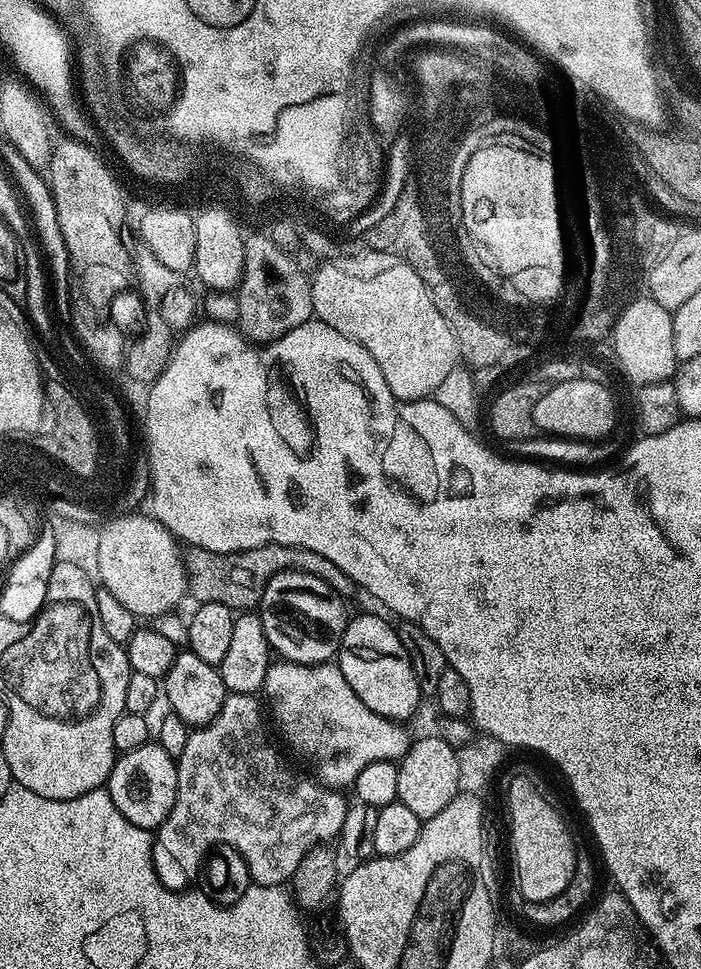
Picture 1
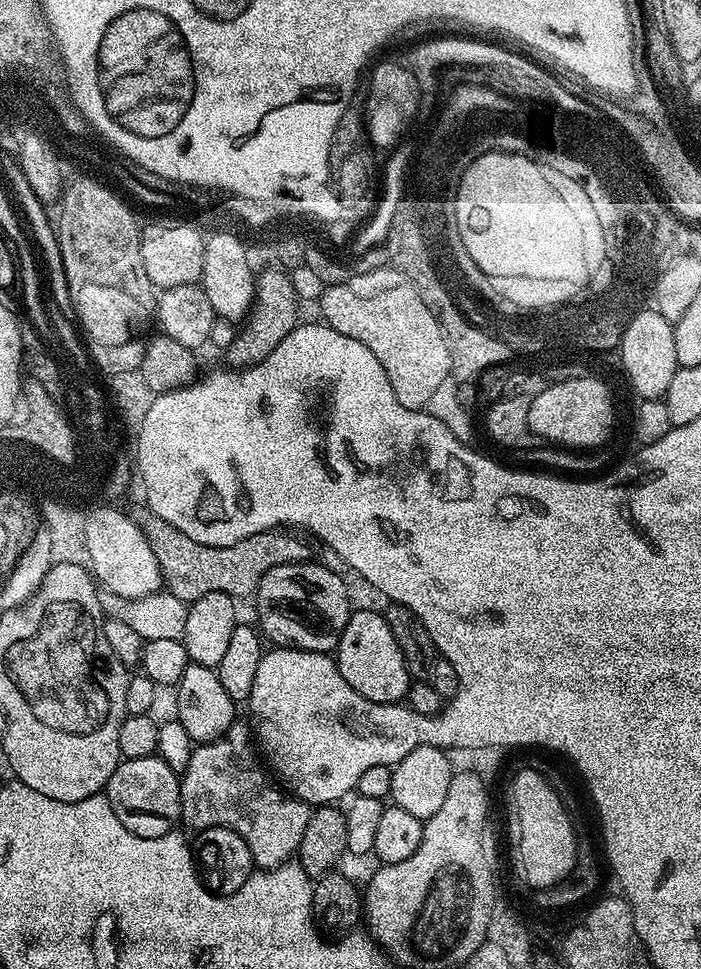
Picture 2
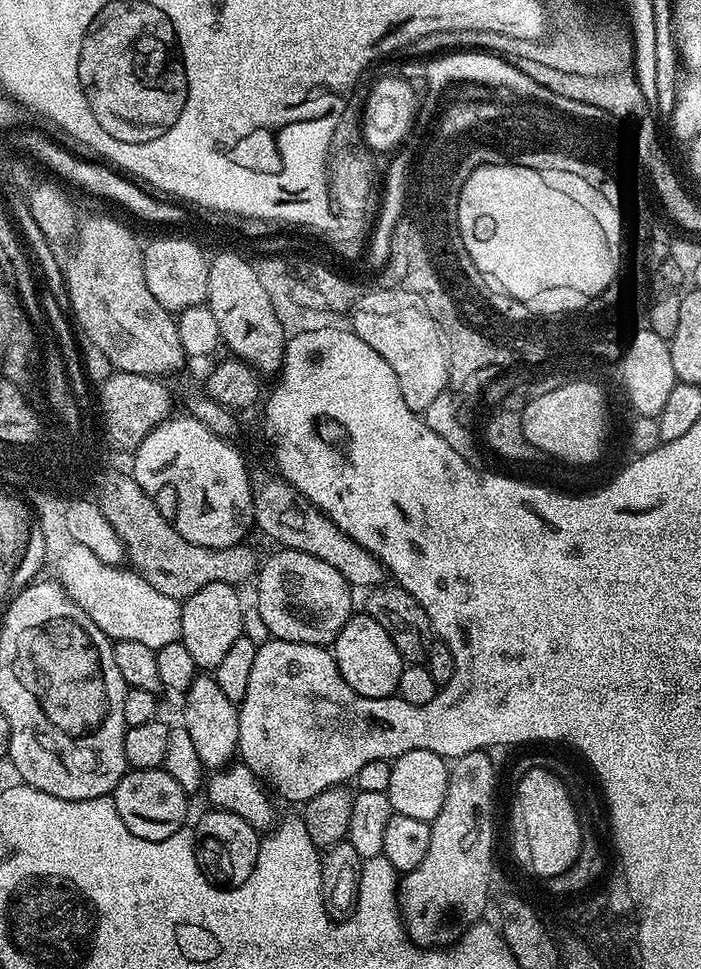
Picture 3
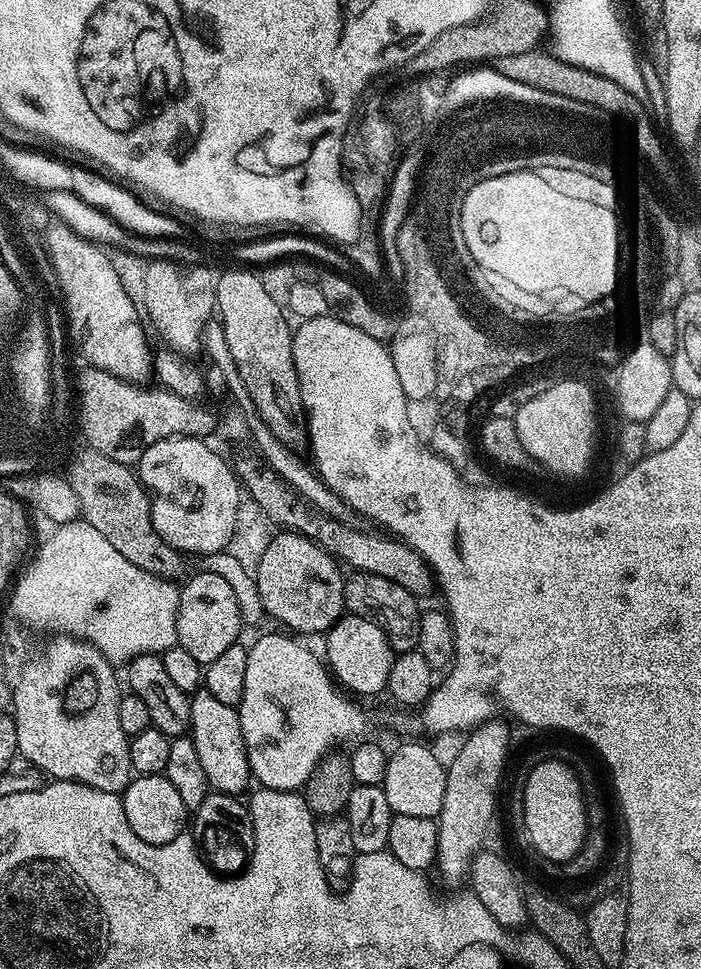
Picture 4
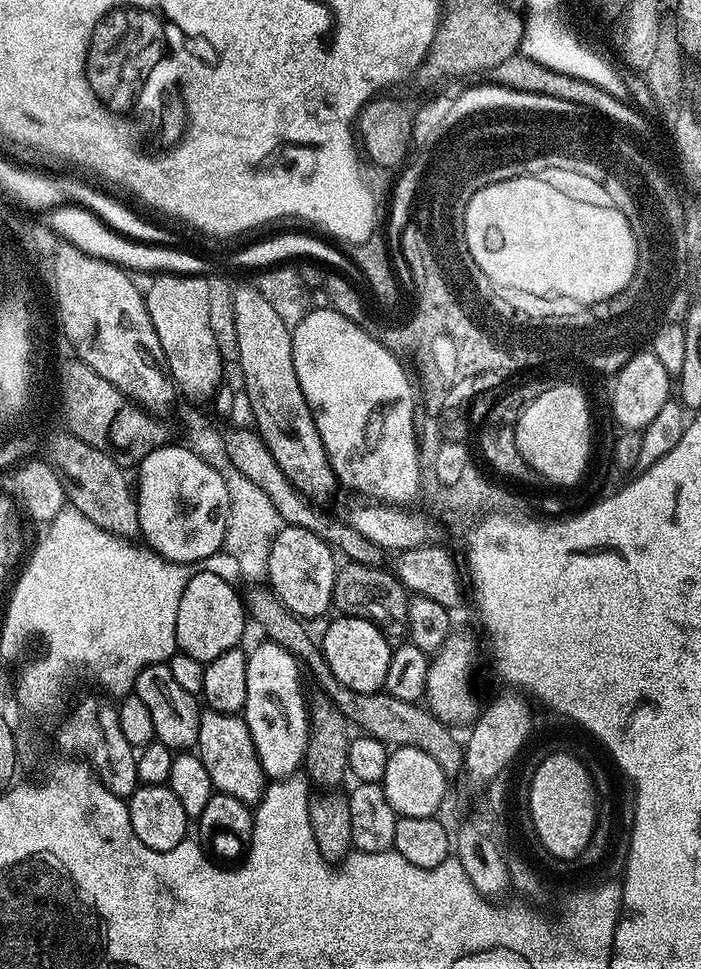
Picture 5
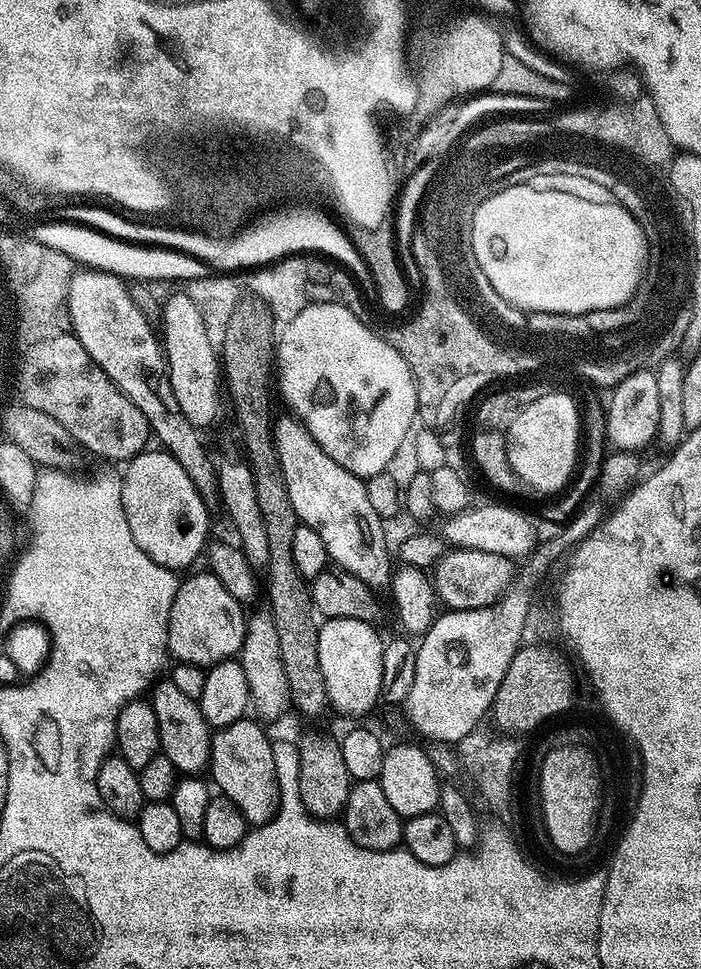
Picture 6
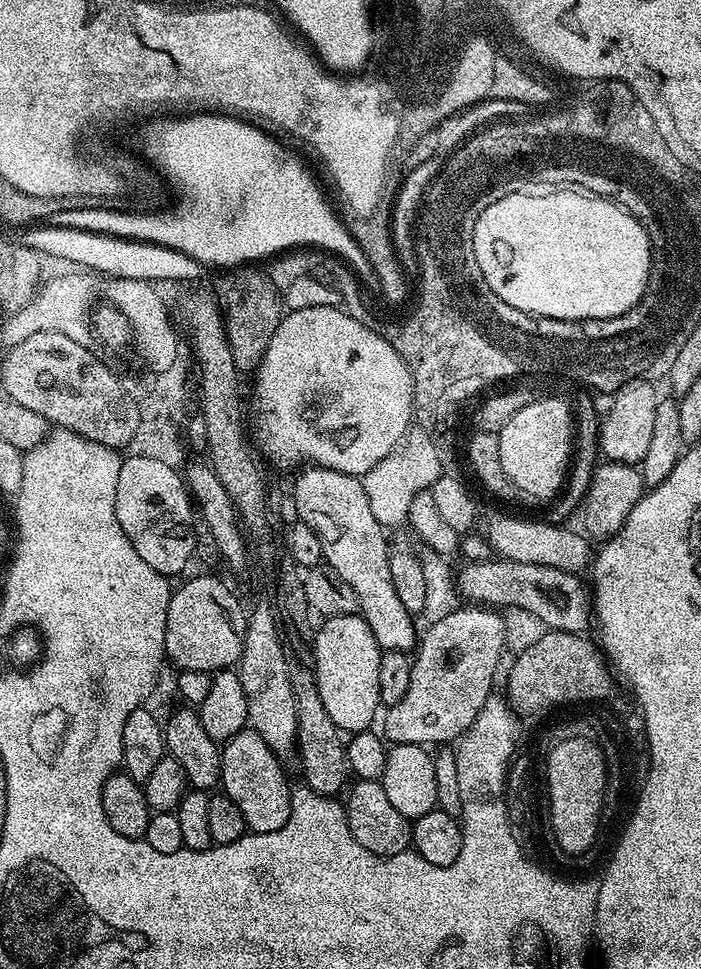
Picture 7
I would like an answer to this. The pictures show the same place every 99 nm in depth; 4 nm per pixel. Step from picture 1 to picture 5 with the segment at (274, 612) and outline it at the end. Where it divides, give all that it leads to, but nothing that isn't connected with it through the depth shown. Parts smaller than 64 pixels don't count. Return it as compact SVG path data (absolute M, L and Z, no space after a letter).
M284 526L270 547L267 583L289 611L299 618L320 616L332 608L332 587L338 556L331 545L310 530Z

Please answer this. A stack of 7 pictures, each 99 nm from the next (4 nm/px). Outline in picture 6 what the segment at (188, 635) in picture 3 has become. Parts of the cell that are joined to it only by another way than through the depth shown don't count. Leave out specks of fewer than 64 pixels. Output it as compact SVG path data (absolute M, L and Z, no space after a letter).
M210 571L197 572L190 576L189 580L186 580L186 578L180 580L180 588L174 594L174 606L170 606L170 618L168 619L168 651L173 657L176 655L175 659L179 661L179 663L197 664L199 668L207 670L211 668L213 664L221 664L223 660L231 660L239 653L243 646L245 636L246 613L244 614L244 612L246 612L246 608L245 605L240 604L230 596L226 587L222 586L222 582L220 582L216 576L212 575Z

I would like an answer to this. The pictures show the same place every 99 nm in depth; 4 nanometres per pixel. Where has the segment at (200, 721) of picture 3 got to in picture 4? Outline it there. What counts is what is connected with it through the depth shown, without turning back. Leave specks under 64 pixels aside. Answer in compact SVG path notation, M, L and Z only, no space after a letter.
M201 690L191 693L190 738L194 742L194 750L198 750L198 759L202 761L202 771L208 779L209 789L239 797L248 780L250 784L253 779L246 742L242 738L239 711L226 706L226 702L218 702L218 698L209 692Z

